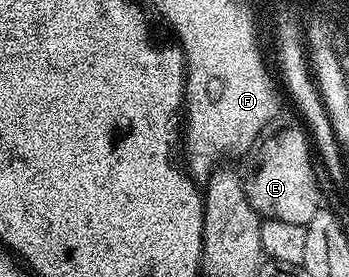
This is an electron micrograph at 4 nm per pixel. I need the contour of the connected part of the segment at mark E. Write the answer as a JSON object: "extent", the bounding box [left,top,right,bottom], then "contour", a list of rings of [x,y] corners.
{"extent":[243,128,323,226],"contour":[[[298,128],[281,129],[278,133],[270,132],[256,146],[252,154],[254,155],[253,170],[247,175],[244,174],[243,184],[251,207],[256,213],[261,214],[262,218],[306,226],[322,208],[323,189],[317,186],[317,173],[313,170],[315,161],[311,156],[310,138],[304,128]]]}

